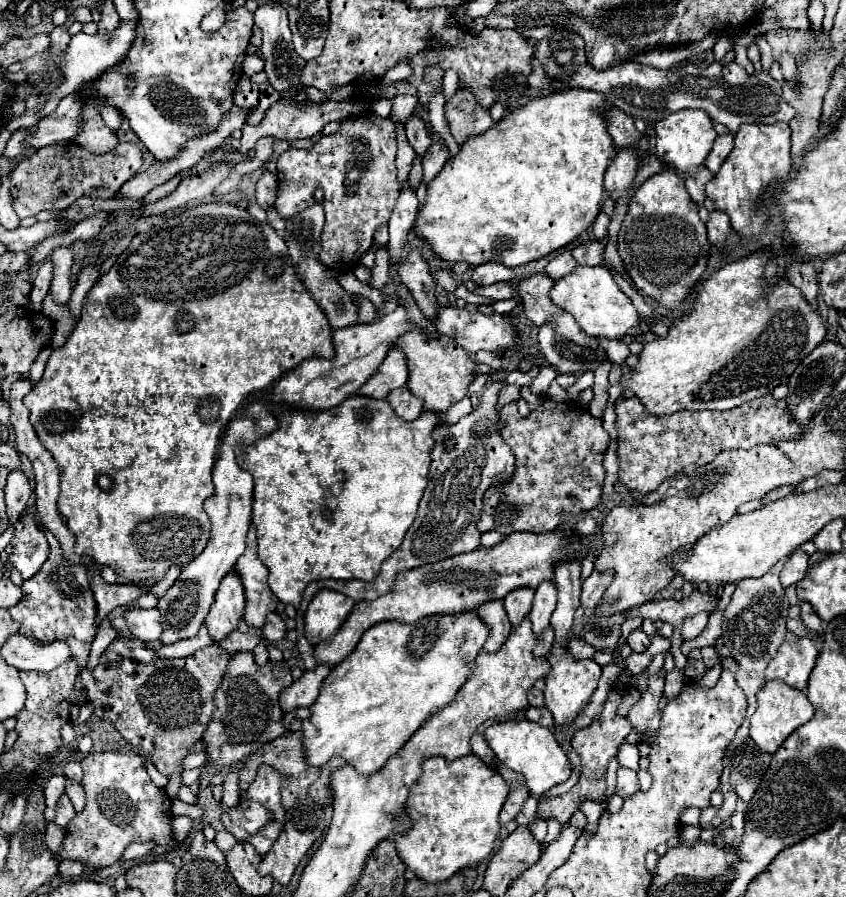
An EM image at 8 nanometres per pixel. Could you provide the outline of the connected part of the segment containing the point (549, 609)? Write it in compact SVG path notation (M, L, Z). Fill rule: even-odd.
M553 579L539 583L535 599L533 599L533 609L529 613L535 635L541 635L541 631L549 625L555 605L557 605L557 587L555 587Z

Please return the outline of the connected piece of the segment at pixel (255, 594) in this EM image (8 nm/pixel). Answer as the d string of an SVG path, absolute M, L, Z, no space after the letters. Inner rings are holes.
M251 525L249 535L247 535L247 549L239 557L235 567L243 579L245 597L247 597L243 617L251 627L263 627L267 613L275 611L279 599L273 595L273 591L269 591L267 567L257 557L257 539L255 539L253 525Z

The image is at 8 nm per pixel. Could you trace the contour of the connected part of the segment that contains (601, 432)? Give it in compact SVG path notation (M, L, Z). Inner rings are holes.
M529 387L521 389L521 397L529 403L529 417L523 419L517 411L517 403L509 403L503 407L501 417L505 419L505 427L501 429L501 435L505 435L505 443L509 443L515 459L517 459L517 471L513 473L513 479L505 487L491 487L485 493L483 499L483 511L481 519L477 523L477 529L481 533L485 531L501 531L505 535L511 535L515 531L531 531L531 533L545 533L553 531L563 521L569 521L571 517L589 511L601 503L603 495L603 479L605 479L605 467L603 467L603 455L609 447L609 433L601 427L601 419L593 417L587 409L573 407L570 402L555 403L549 397L539 397L529 391Z

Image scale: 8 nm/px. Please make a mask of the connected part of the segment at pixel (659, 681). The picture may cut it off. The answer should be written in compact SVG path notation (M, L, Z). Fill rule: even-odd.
M659 669L655 675L649 677L647 689L641 693L641 699L631 707L627 719L639 733L645 733L645 723L649 723L649 717L653 717L659 699L663 695L663 681L665 681L665 669Z

